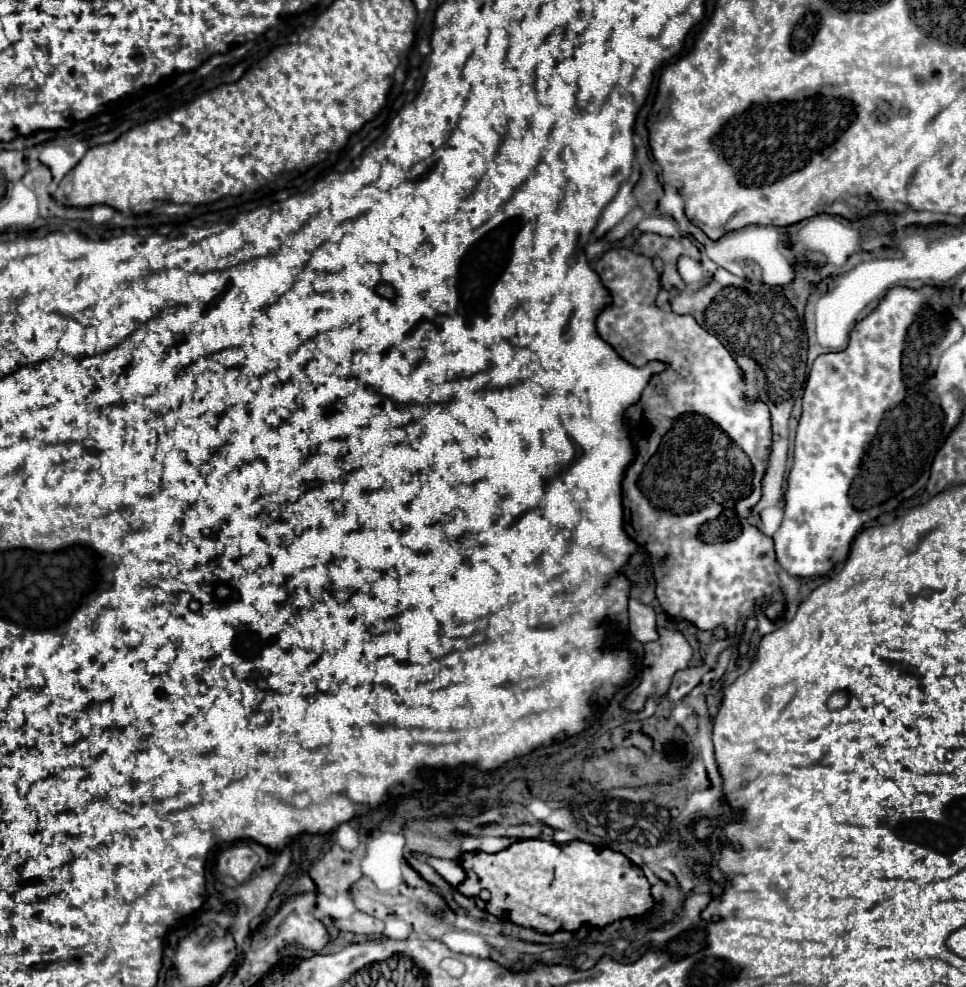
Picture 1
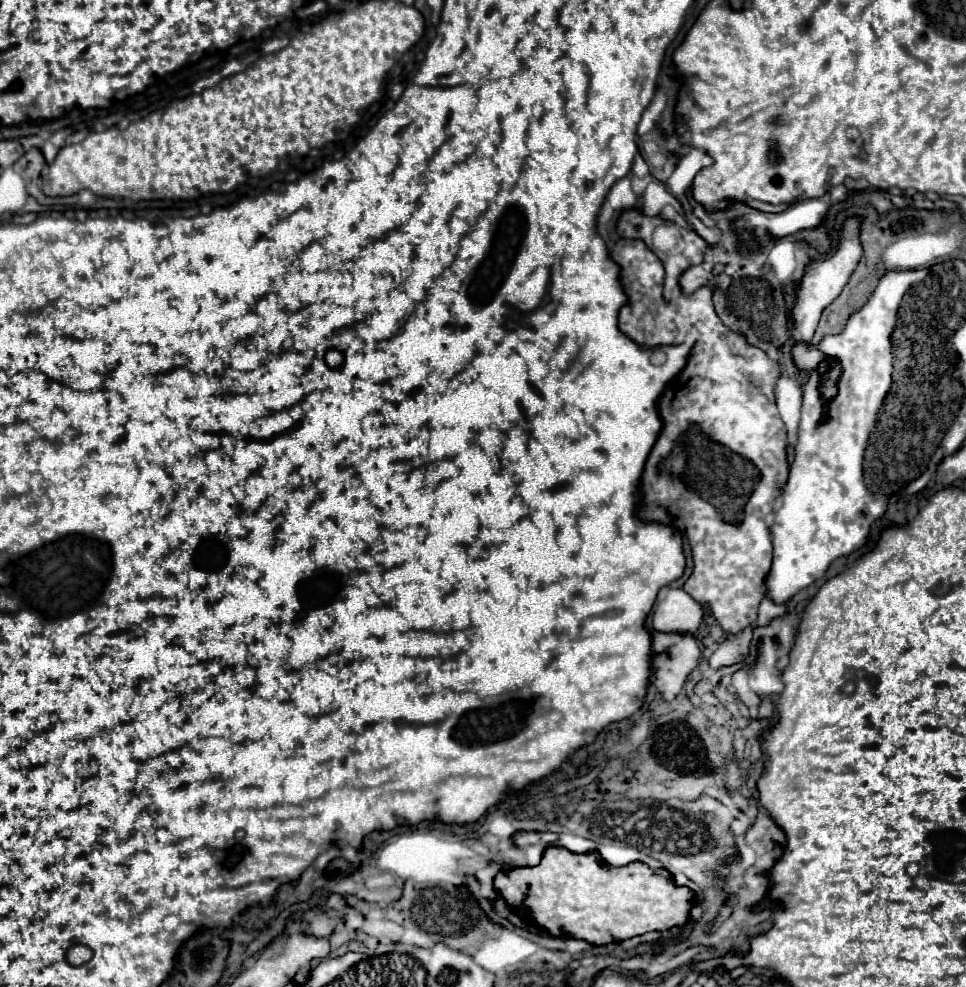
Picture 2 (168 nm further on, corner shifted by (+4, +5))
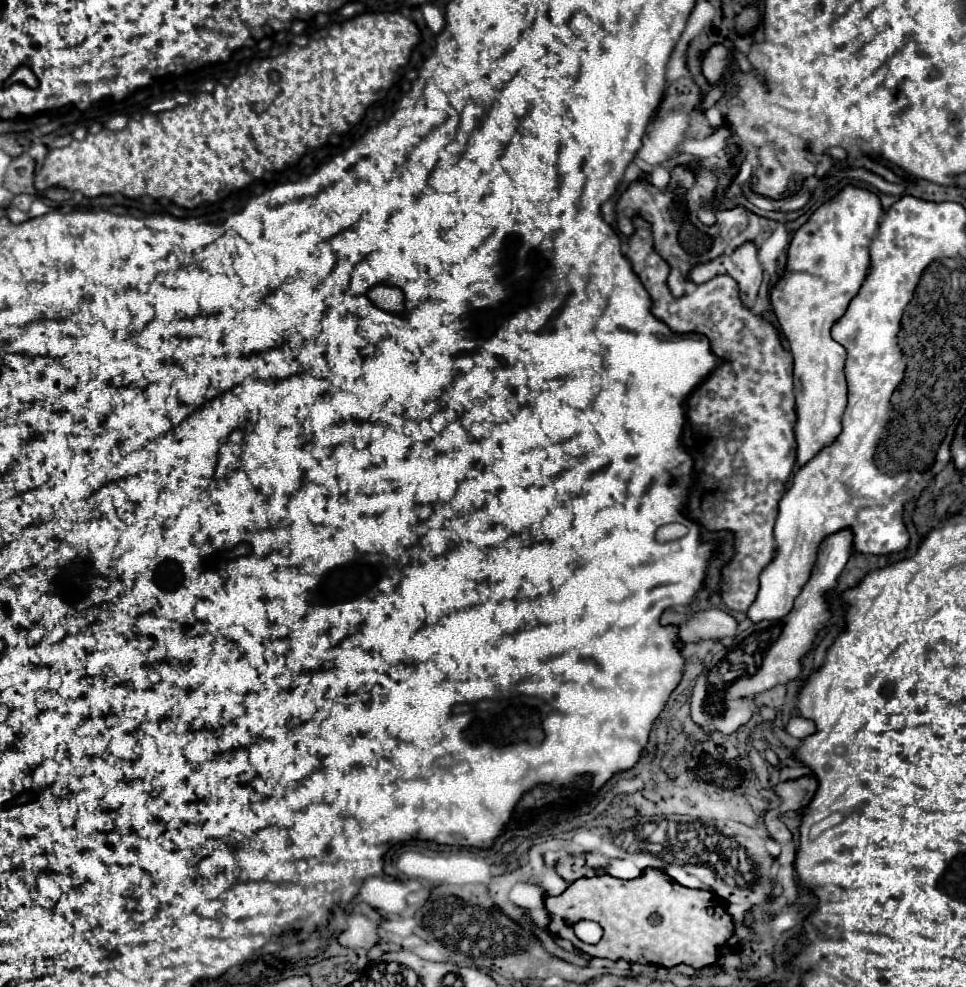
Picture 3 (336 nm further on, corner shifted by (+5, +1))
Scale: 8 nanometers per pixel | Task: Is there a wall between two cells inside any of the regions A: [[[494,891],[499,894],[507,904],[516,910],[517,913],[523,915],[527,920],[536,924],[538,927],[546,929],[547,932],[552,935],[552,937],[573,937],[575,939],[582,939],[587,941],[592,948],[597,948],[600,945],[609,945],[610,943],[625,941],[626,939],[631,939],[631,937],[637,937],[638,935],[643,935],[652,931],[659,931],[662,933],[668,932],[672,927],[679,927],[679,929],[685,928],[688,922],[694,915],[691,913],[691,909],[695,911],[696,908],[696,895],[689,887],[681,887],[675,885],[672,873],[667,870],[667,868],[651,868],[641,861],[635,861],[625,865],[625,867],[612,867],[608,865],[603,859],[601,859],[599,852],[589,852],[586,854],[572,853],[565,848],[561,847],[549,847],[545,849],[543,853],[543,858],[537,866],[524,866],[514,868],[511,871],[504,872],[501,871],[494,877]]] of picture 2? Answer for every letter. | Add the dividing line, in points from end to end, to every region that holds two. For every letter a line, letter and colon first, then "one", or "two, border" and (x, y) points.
A: one

